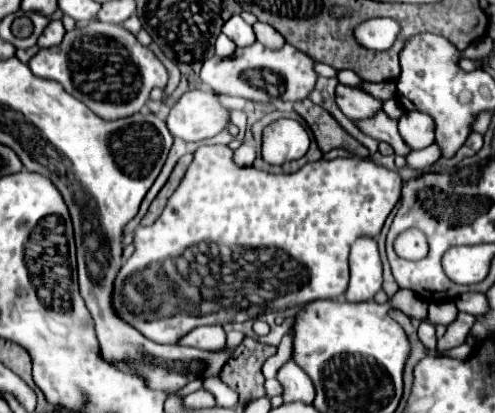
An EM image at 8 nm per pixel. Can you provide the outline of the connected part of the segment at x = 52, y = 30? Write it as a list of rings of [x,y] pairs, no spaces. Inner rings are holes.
[[[51,21],[51,23],[45,27],[45,31],[39,35],[37,45],[39,45],[41,49],[55,47],[55,45],[59,45],[59,43],[61,43],[63,35],[65,35],[65,29],[63,29],[61,21]]]

